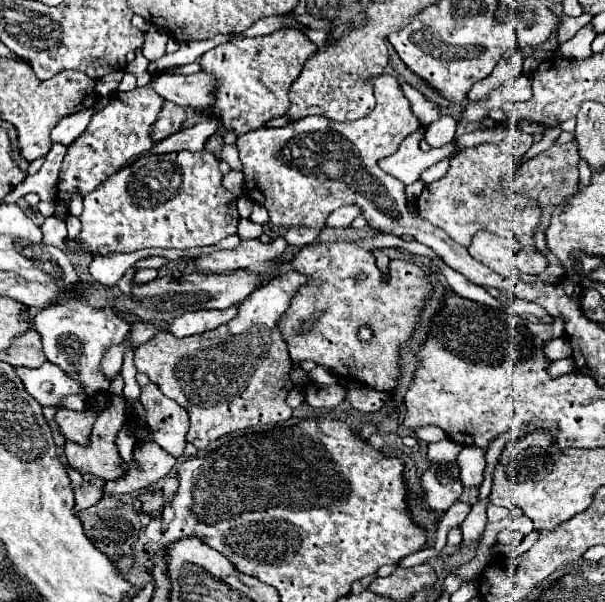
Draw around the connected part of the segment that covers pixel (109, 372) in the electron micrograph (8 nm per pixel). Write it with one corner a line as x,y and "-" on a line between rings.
119,344
119,346
115,346
115,348
111,348
105,356
103,356
103,360
101,360
101,366
99,366
99,370
103,372
103,376
111,382
119,372
121,372
121,364
123,364
123,344

